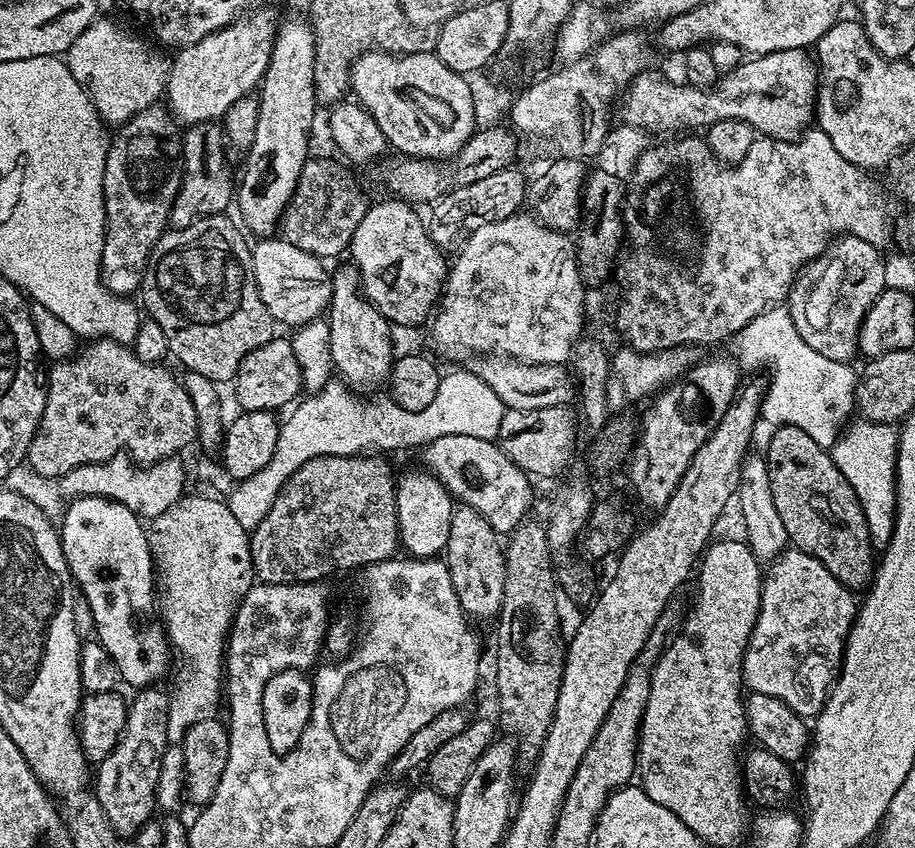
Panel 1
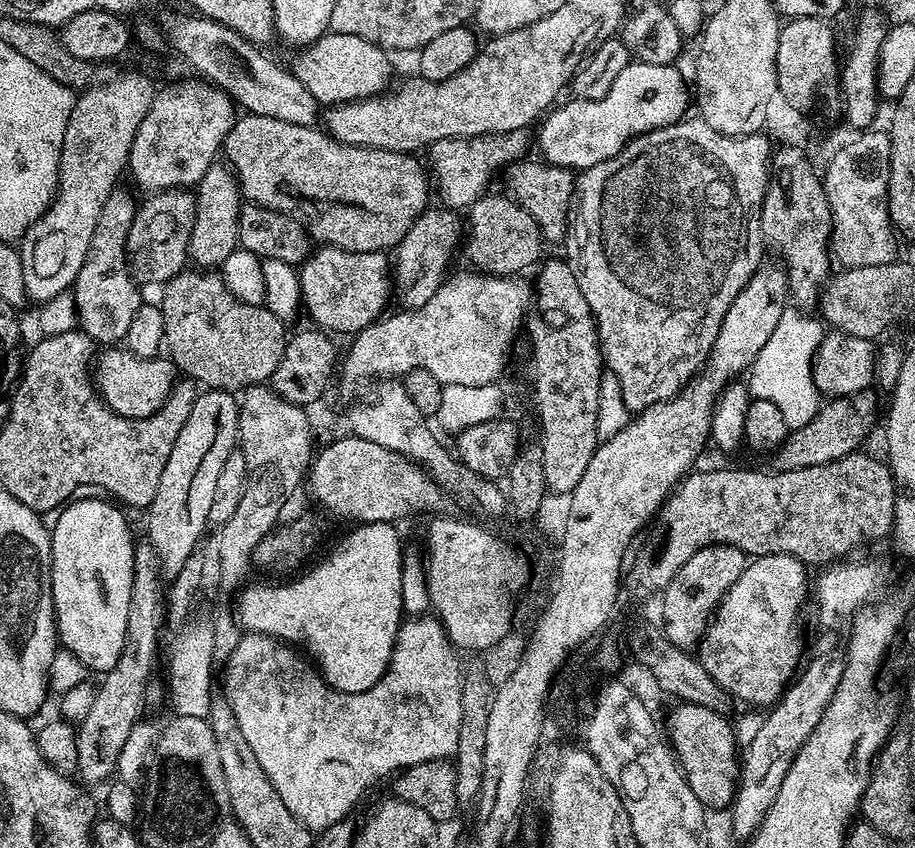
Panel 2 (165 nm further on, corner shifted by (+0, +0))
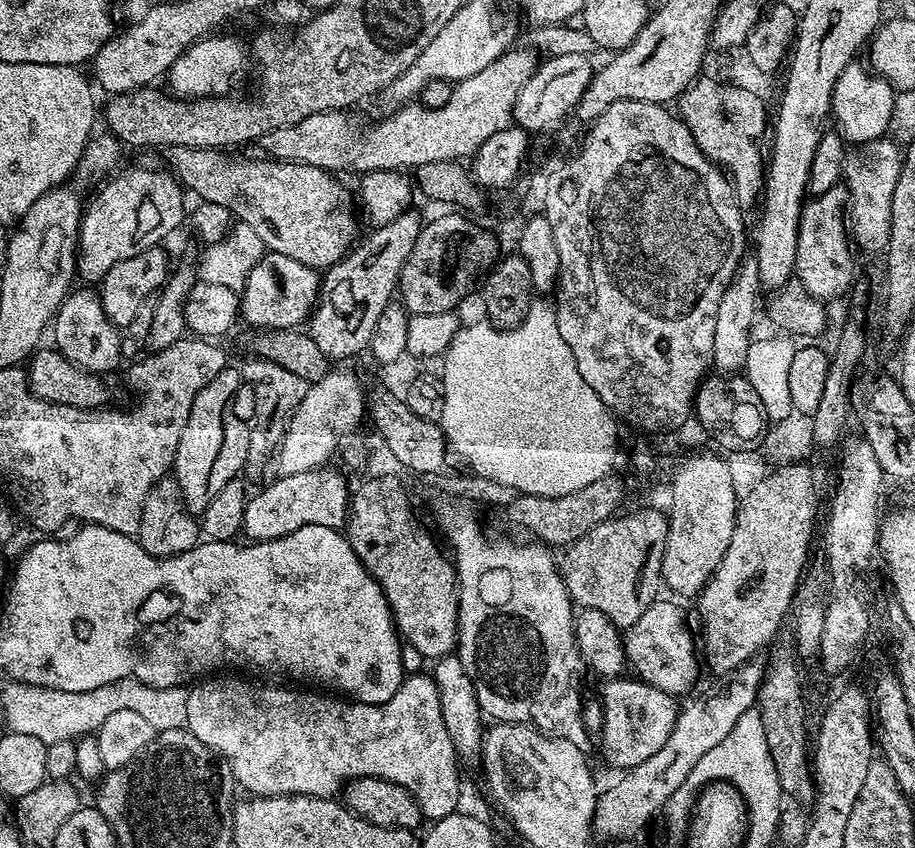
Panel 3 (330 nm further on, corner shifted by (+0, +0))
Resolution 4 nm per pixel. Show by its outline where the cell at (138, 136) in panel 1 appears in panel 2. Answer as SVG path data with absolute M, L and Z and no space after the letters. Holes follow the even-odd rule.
M123 190L114 191L106 198L106 206L98 214L98 226L94 226L94 238L90 238L86 262L78 270L74 285L79 327L100 346L116 346L123 341L142 303L141 289L128 262L128 235L137 207L138 200Z

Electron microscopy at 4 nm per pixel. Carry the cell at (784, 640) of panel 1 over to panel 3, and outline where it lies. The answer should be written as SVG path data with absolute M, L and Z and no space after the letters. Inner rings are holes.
M657 598L646 614L642 614L642 618L638 618L638 622L634 622L634 626L623 633L624 659L645 684L669 692L671 696L684 698L700 676L702 660L696 657L698 644L692 641L692 632L684 621L683 610L664 599Z

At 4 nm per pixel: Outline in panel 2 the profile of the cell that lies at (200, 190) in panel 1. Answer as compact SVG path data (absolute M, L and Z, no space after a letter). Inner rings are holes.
M168 188L164 192L153 192L148 201L136 209L136 217L128 235L128 262L133 277L141 285L165 282L185 271L189 263L188 243L194 230L196 198L191 191L183 188Z

